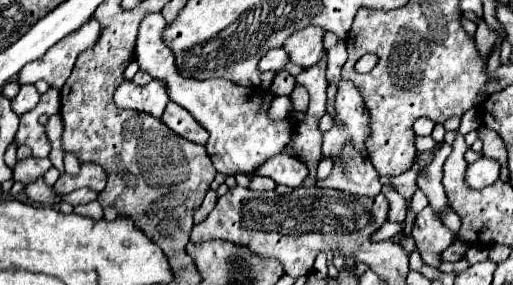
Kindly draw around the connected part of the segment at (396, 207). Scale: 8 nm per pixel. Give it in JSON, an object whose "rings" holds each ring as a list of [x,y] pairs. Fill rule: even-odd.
{"rings":[[[385,185],[385,195],[391,201],[391,213],[399,213],[399,223],[403,223],[407,213],[406,199],[399,195],[391,185]]]}

